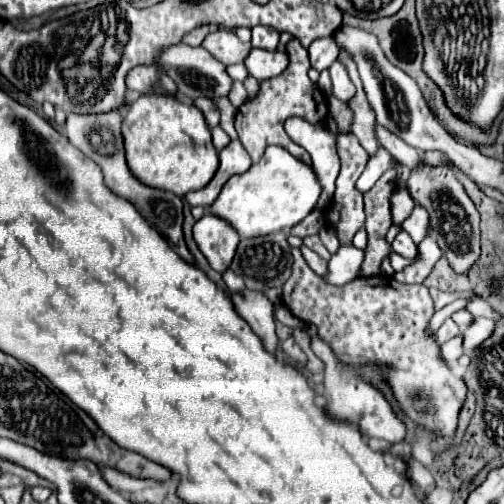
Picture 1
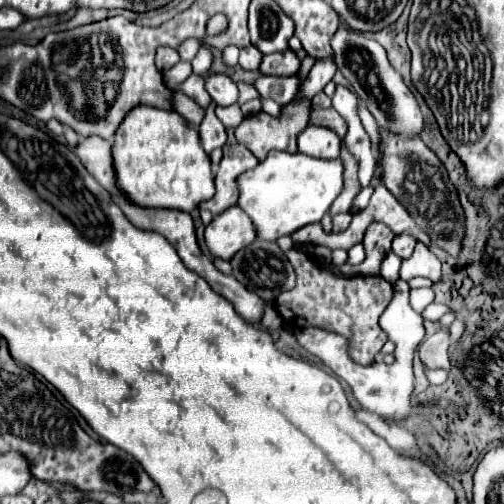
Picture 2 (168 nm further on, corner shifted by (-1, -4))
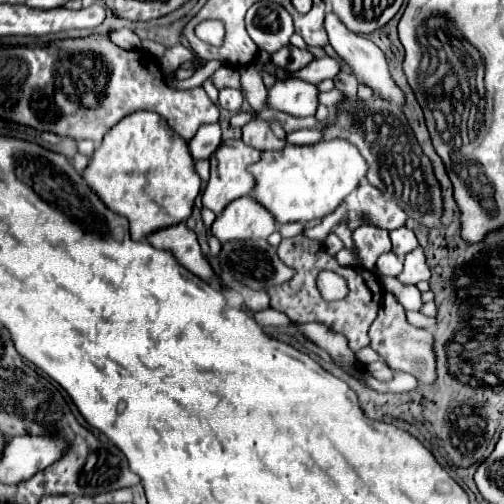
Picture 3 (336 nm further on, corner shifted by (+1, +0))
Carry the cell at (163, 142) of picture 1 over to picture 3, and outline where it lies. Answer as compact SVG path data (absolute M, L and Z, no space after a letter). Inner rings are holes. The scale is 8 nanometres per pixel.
M139 111L121 119L105 135L83 171L85 183L115 215L127 217L135 241L189 219L193 201L201 191L195 161L181 139L157 113Z

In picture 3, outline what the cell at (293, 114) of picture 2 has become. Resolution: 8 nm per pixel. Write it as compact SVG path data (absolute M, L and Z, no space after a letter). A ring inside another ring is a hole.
M253 119L243 127L243 141L249 143L251 147L259 151L269 151L269 149L281 149L285 141L277 139L267 123L261 123L261 119Z

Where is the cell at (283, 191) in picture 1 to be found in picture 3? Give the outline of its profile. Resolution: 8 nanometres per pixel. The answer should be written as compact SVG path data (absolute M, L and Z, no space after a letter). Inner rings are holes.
M345 139L317 141L313 145L285 145L279 151L265 151L261 161L255 163L253 171L257 179L255 199L267 207L279 225L291 221L323 219L333 213L345 197L361 183L367 175L367 163L357 147Z

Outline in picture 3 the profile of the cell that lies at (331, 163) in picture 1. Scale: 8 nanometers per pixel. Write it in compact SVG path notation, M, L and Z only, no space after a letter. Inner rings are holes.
M299 129L293 133L287 133L285 141L293 143L293 145L311 145L317 143L321 139L321 131L319 129Z

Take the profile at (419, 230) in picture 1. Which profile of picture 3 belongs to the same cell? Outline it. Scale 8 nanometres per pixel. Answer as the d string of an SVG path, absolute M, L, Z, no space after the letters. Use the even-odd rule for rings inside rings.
M415 249L411 253L405 255L405 267L401 271L401 275L397 277L401 283L411 283L417 285L419 281L427 281L431 277L431 271L425 263L425 255L421 249Z

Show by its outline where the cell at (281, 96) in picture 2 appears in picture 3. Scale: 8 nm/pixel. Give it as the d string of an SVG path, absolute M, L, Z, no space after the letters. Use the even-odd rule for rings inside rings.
M325 57L325 59L315 59L309 67L293 73L293 77L309 81L309 83L319 83L323 79L333 79L339 73L339 69L341 69L341 61L339 59Z

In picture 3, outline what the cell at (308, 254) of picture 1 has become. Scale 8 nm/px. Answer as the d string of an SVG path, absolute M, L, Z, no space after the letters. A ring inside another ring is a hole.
M359 225L353 231L353 241L359 251L363 267L373 267L381 253L391 251L389 233L385 229L377 229L371 225Z

